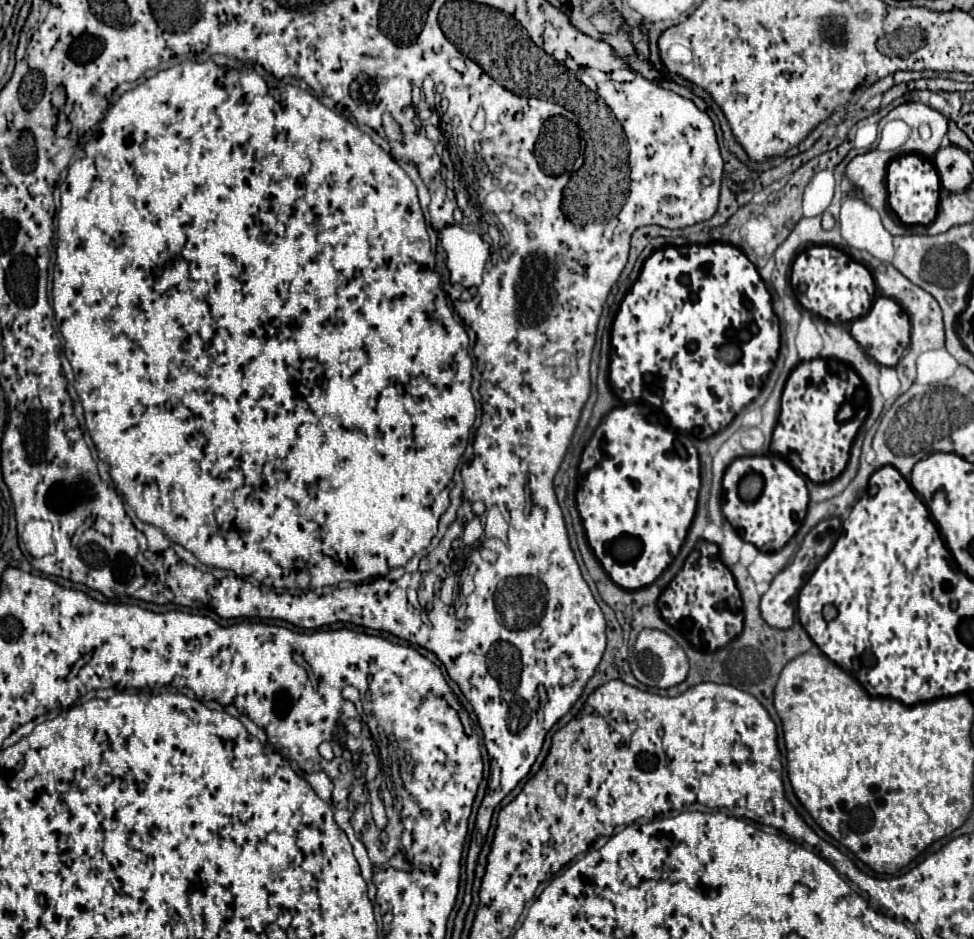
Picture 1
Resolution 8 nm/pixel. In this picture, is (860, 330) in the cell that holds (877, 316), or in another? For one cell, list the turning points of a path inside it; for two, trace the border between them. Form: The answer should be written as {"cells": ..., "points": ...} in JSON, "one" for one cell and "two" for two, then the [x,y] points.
{"cells":"one","points":[[868,325]]}

